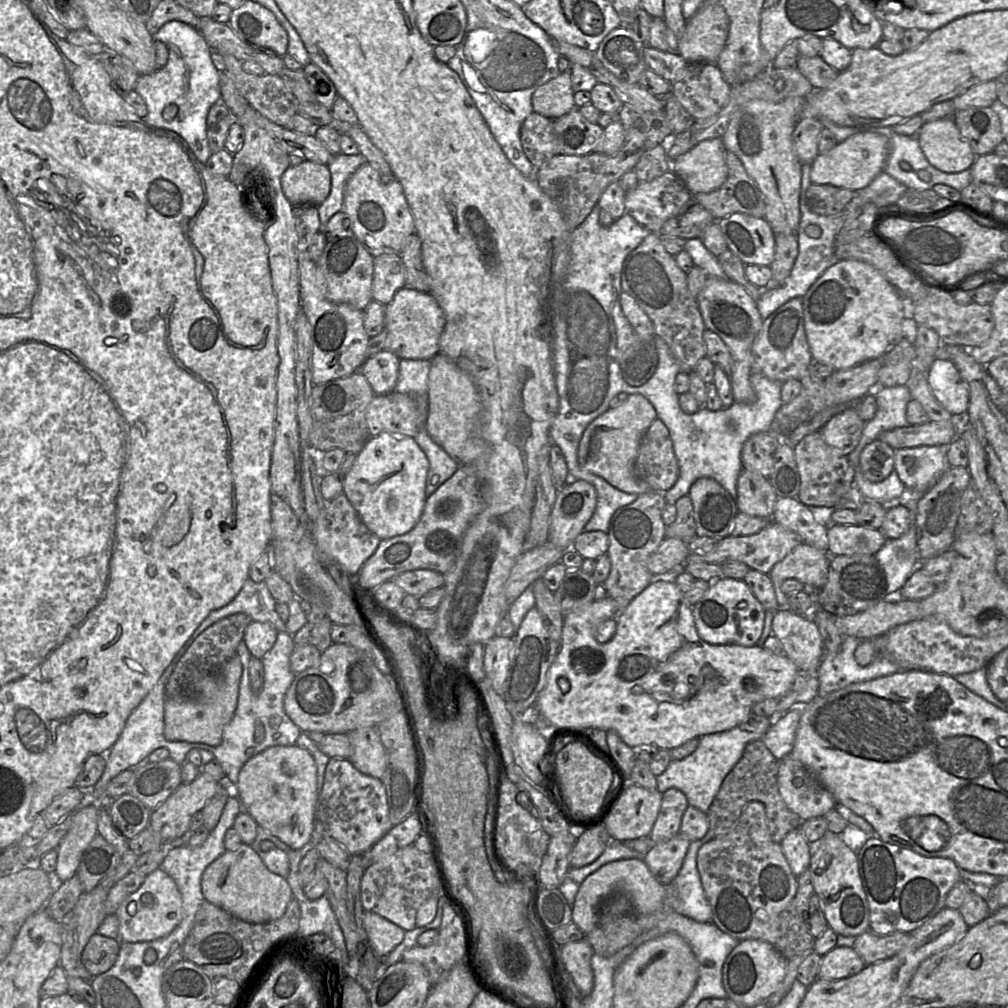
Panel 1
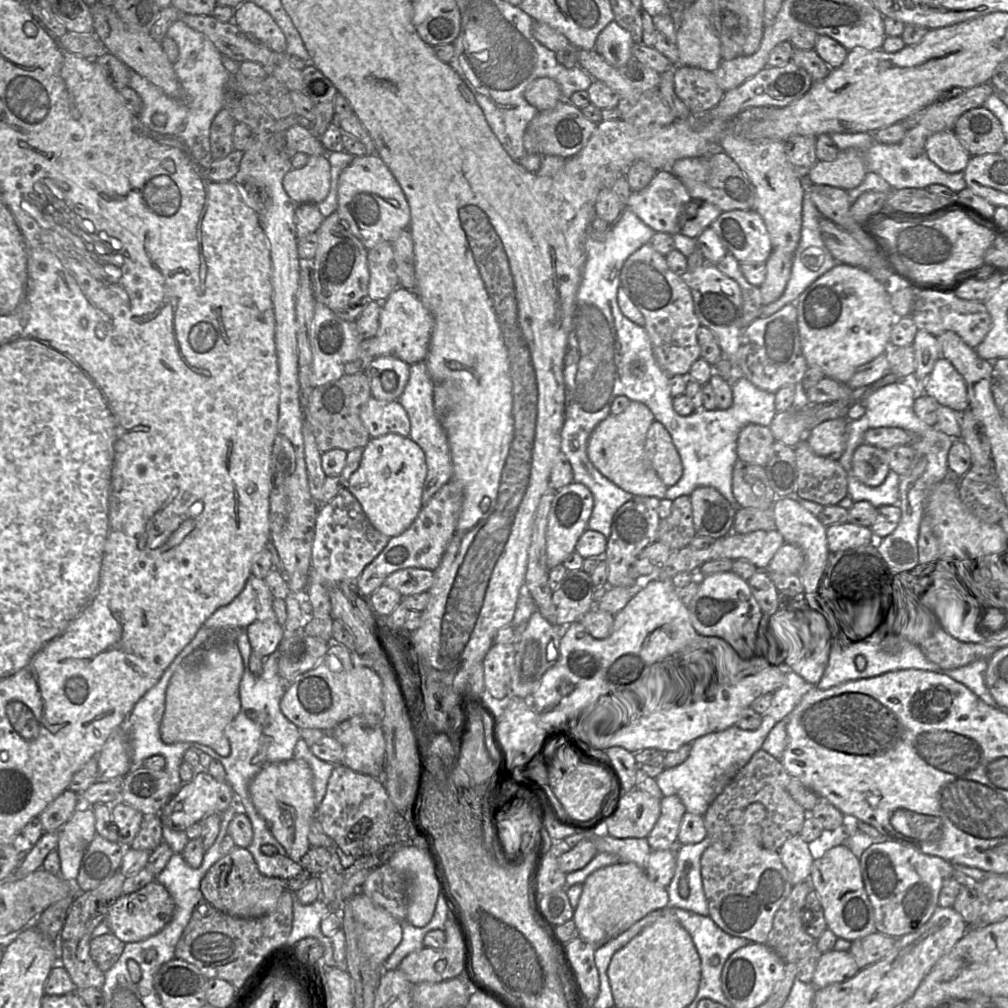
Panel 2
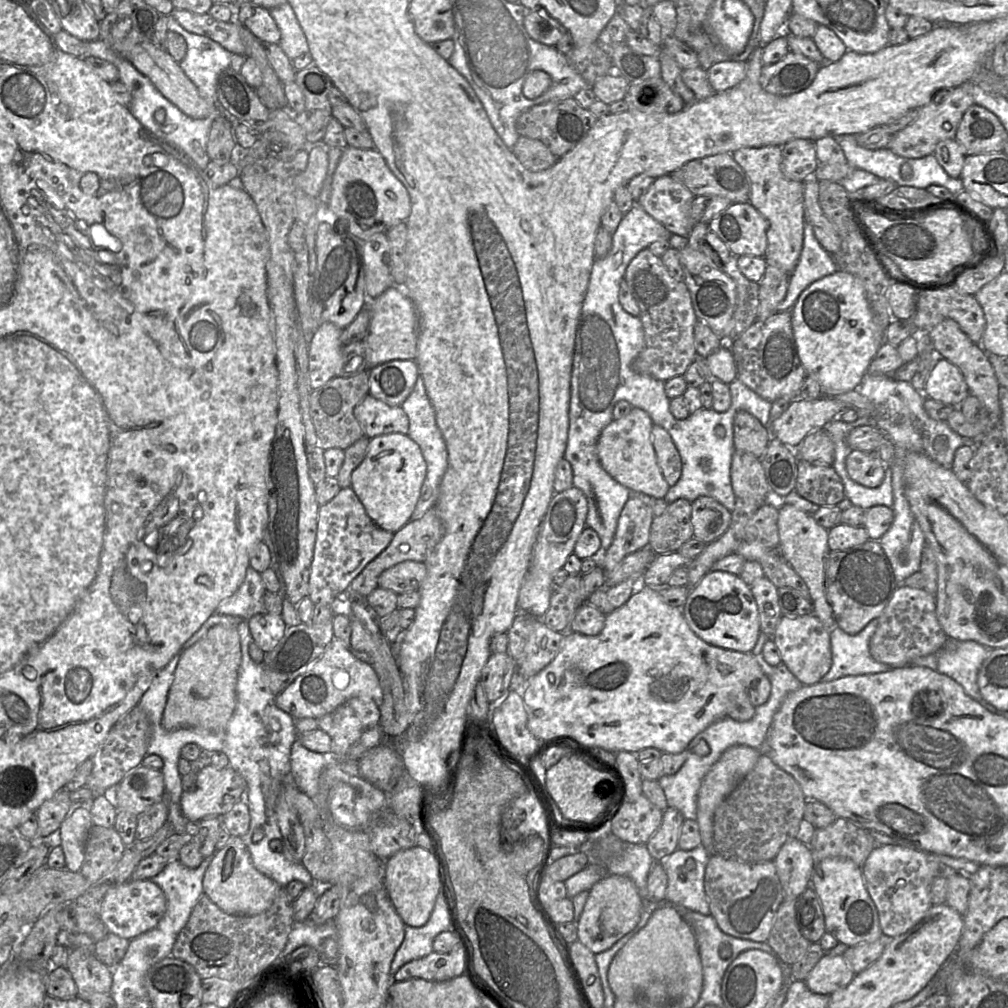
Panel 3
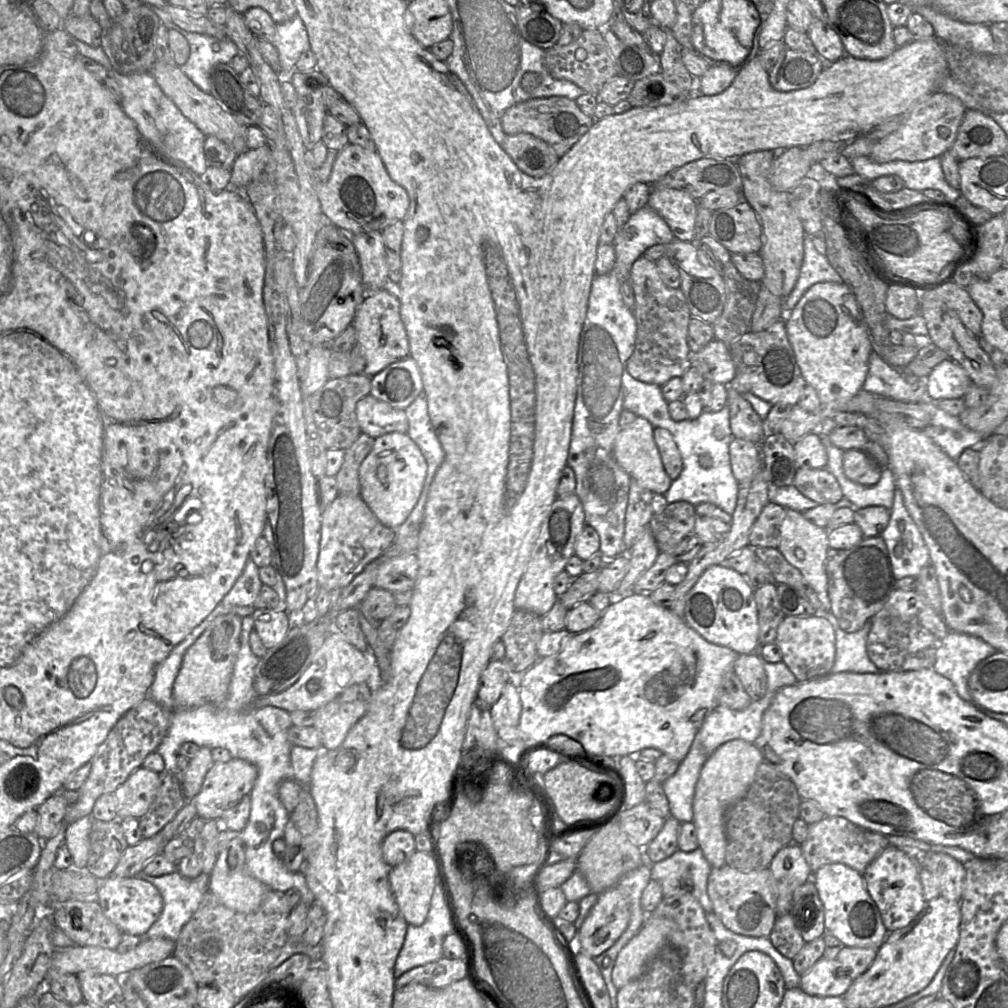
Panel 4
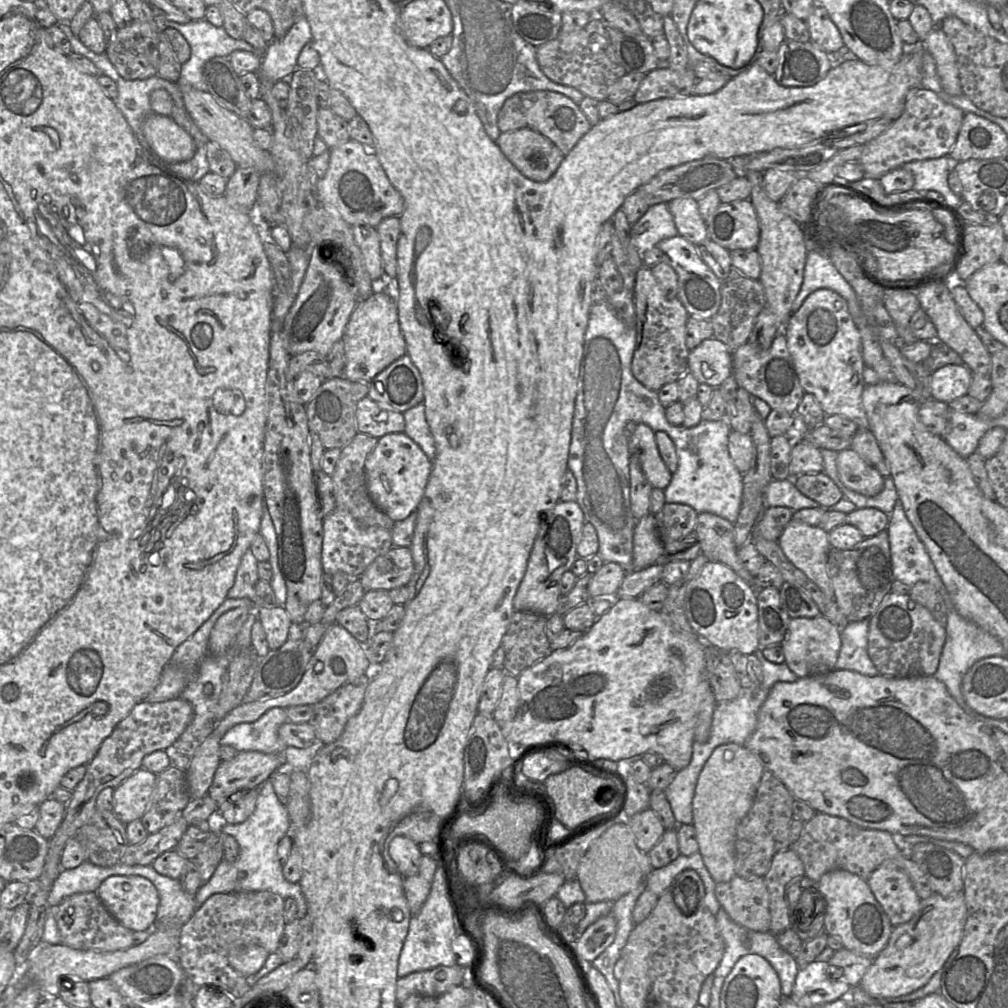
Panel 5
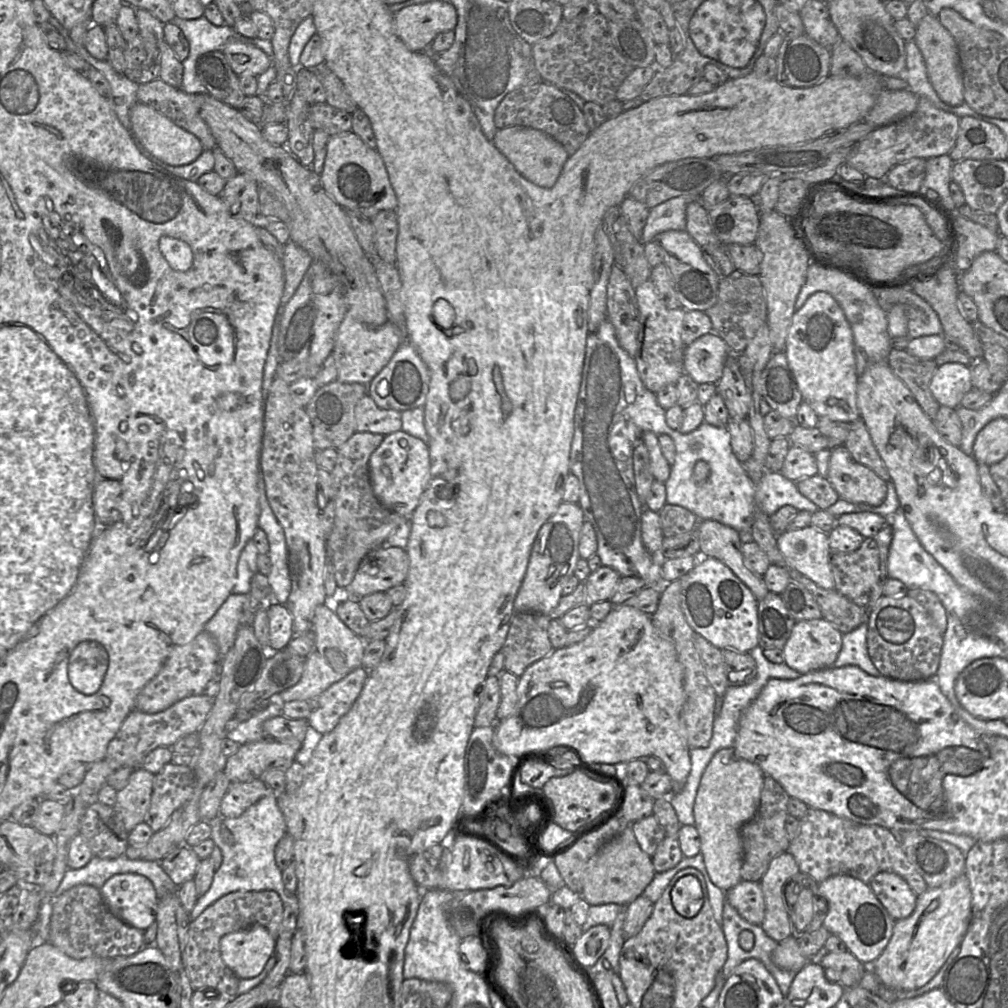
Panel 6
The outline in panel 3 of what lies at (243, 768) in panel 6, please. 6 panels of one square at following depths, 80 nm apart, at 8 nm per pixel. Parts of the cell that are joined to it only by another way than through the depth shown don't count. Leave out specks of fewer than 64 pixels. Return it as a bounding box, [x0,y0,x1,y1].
[180,765,247,821]

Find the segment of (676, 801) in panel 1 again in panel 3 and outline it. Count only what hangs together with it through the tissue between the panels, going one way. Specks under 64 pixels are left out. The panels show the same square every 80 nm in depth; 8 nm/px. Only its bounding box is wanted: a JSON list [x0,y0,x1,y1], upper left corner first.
[646,807,684,861]

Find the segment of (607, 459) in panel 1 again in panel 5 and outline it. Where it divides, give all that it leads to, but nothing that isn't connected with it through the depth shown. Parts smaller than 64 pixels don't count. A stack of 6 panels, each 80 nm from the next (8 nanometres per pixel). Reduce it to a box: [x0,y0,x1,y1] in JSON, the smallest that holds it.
[628,424,672,489]

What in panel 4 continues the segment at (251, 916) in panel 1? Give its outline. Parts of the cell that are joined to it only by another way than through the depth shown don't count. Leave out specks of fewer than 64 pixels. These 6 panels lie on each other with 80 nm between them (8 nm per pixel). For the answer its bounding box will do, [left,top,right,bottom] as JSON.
[208,837,269,913]

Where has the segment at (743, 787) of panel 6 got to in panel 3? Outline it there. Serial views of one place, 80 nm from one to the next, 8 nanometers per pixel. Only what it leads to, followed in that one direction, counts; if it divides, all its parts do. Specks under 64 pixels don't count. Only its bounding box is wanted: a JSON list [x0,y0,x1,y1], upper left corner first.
[697,745,761,854]

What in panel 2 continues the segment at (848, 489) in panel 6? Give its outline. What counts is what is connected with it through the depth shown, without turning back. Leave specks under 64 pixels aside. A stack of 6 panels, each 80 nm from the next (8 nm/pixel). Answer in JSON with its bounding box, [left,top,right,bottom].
[852,444,890,486]

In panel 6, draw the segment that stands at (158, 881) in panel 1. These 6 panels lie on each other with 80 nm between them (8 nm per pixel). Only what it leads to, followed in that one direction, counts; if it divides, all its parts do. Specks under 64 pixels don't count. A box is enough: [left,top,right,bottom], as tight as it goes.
[100,873,158,931]

